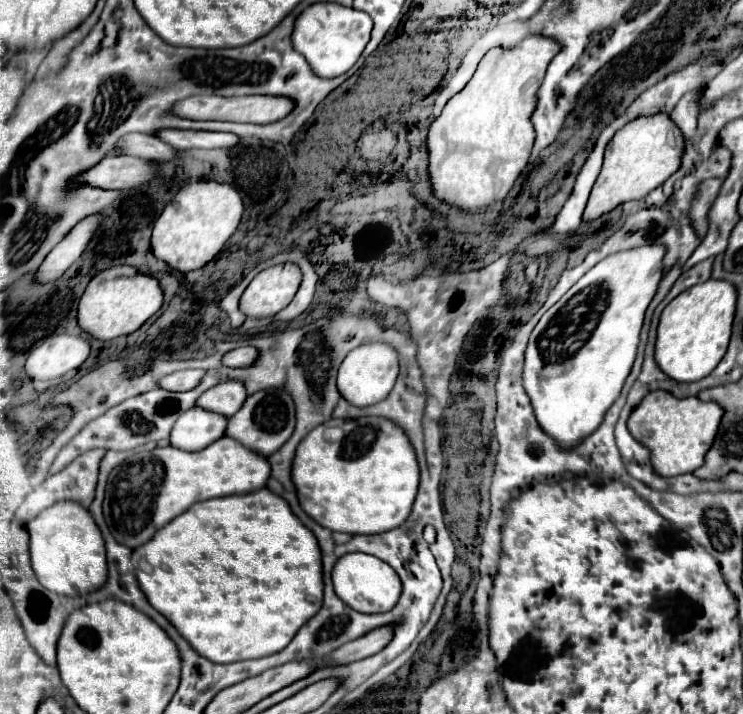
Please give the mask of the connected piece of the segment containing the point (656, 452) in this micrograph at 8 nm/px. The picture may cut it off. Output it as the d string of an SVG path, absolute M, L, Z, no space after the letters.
M657 390L647 394L627 420L629 432L651 452L651 466L663 478L695 472L717 434L723 410L715 402L701 402L697 398L675 398L669 392Z

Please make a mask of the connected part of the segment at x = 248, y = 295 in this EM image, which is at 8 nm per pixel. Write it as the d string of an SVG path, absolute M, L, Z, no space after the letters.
M281 264L259 272L241 296L239 310L249 318L269 318L283 310L301 284L301 270L297 264Z

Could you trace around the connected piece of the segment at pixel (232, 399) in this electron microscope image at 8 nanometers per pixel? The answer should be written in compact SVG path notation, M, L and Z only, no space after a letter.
M223 382L211 390L207 390L195 406L203 408L203 410L209 410L209 412L215 412L215 414L221 414L225 418L231 418L245 402L247 394L243 390L243 384L241 382Z

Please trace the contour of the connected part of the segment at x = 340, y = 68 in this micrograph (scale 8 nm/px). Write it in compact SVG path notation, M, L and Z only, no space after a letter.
M315 2L309 8L305 8L295 20L291 42L293 48L307 58L311 68L315 68L319 76L327 78L347 72L357 62L357 58L369 42L371 30L371 18L355 8L337 2Z

